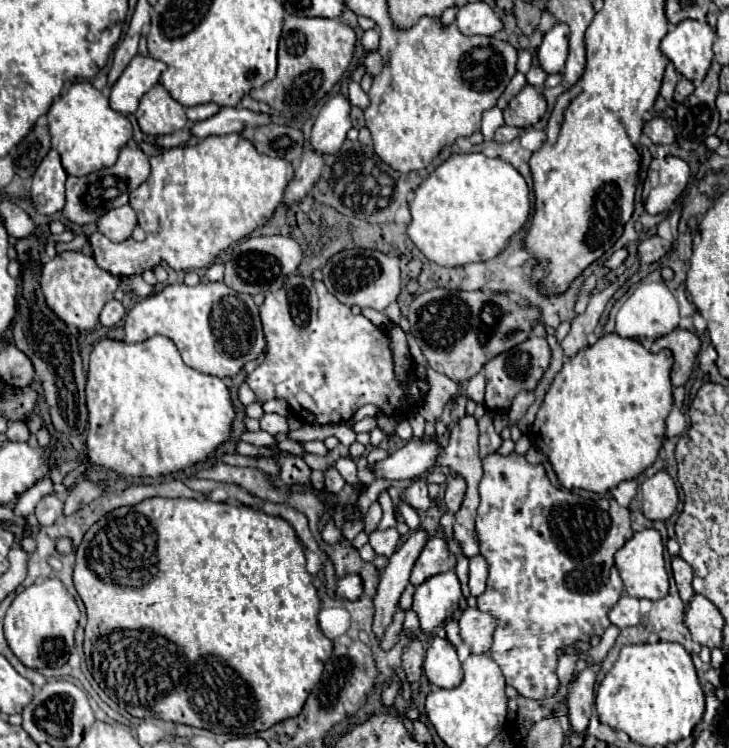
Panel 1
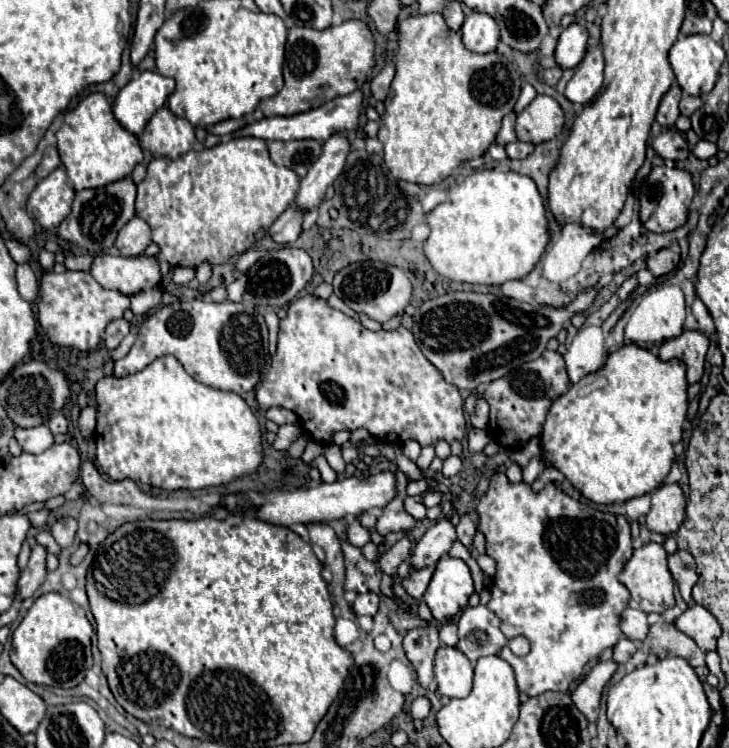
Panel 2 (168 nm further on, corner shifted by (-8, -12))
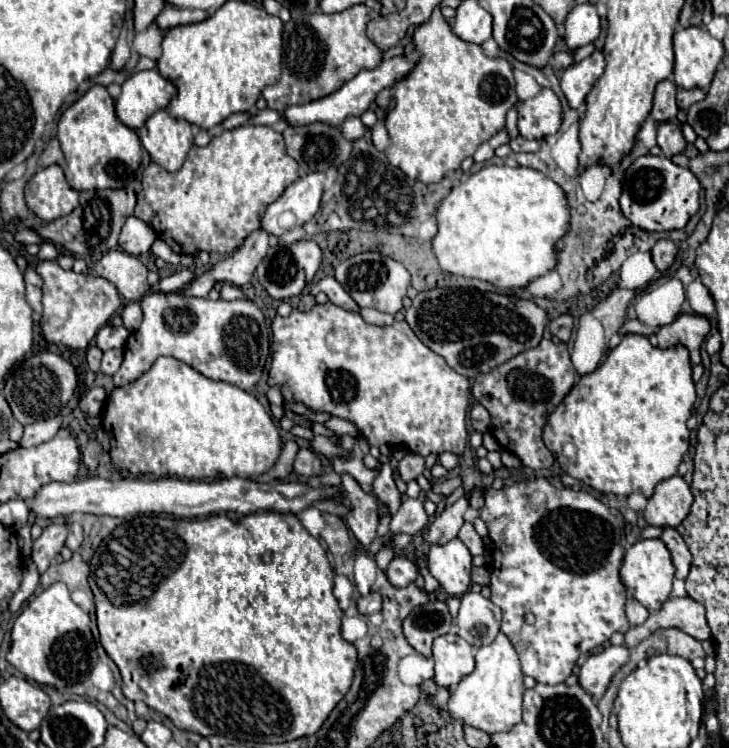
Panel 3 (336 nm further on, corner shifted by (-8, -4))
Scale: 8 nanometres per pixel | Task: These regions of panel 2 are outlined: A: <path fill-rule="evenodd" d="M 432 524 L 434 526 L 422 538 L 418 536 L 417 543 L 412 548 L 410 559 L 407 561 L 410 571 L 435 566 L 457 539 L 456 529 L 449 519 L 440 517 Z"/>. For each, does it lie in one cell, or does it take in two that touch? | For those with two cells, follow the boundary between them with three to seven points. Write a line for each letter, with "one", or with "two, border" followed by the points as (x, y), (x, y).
A: one

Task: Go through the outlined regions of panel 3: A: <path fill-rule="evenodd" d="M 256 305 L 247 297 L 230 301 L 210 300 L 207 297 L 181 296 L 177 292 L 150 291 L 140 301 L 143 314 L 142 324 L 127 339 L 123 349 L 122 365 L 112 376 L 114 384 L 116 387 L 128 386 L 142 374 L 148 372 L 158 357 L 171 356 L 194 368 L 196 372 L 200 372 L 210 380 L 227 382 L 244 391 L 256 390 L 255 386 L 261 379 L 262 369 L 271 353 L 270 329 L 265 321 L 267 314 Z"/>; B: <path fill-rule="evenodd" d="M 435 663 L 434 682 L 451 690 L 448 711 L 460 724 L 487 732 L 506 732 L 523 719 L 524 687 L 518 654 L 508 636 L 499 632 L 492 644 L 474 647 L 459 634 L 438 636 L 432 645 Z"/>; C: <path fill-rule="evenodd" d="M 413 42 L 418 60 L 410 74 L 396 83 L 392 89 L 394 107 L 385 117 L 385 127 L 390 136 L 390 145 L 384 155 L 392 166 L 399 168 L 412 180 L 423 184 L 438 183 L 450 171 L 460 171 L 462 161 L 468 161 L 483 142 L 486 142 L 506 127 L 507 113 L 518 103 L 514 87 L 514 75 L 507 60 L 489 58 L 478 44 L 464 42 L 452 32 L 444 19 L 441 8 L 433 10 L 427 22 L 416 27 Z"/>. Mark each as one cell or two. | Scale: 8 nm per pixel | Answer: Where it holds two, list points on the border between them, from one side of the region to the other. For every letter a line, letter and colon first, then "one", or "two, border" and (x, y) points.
A: one
B: two, border (475, 650), (474, 667), (451, 690)
C: one

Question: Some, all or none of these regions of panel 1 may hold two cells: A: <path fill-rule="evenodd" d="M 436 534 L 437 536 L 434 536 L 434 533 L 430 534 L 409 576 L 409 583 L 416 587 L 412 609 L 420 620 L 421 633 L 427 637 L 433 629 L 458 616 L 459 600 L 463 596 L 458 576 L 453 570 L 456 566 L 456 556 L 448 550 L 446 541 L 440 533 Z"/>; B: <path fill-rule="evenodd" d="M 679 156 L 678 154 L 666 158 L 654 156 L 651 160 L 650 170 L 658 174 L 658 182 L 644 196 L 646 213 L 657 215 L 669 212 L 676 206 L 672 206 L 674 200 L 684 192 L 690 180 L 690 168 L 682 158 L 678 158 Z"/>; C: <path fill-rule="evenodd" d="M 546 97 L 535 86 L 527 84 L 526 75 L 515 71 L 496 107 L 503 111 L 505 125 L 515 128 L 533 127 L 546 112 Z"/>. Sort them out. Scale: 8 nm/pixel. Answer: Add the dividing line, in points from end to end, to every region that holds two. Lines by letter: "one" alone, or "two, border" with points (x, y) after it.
A: two, border (452, 570), (447, 569), (434, 573), (416, 587)
B: one
C: two, border (527, 85), (507, 104), (503, 111)

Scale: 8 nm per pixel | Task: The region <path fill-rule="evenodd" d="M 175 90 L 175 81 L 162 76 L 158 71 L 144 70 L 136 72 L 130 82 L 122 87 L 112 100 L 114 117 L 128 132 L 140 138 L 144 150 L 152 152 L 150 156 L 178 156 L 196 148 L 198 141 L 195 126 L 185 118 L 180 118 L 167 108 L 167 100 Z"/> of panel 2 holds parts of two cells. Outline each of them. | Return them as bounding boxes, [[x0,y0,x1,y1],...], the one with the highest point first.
[[112,71,175,138],[140,105,198,156]]

